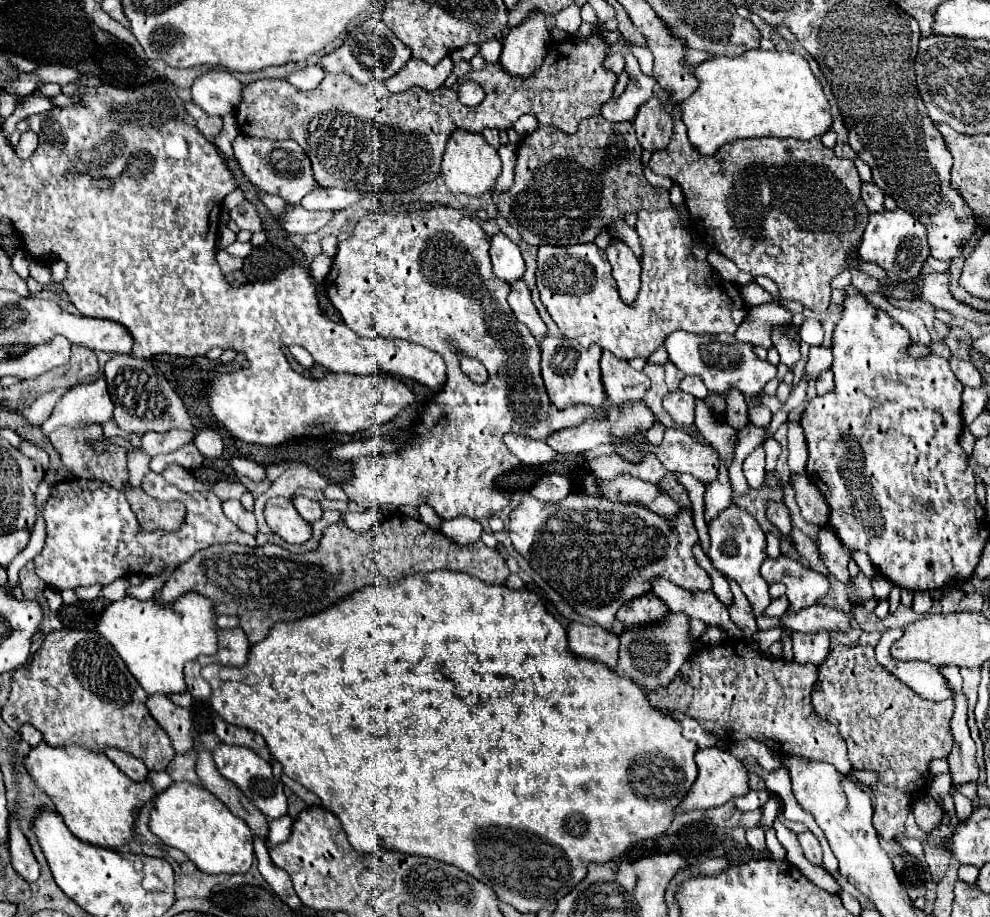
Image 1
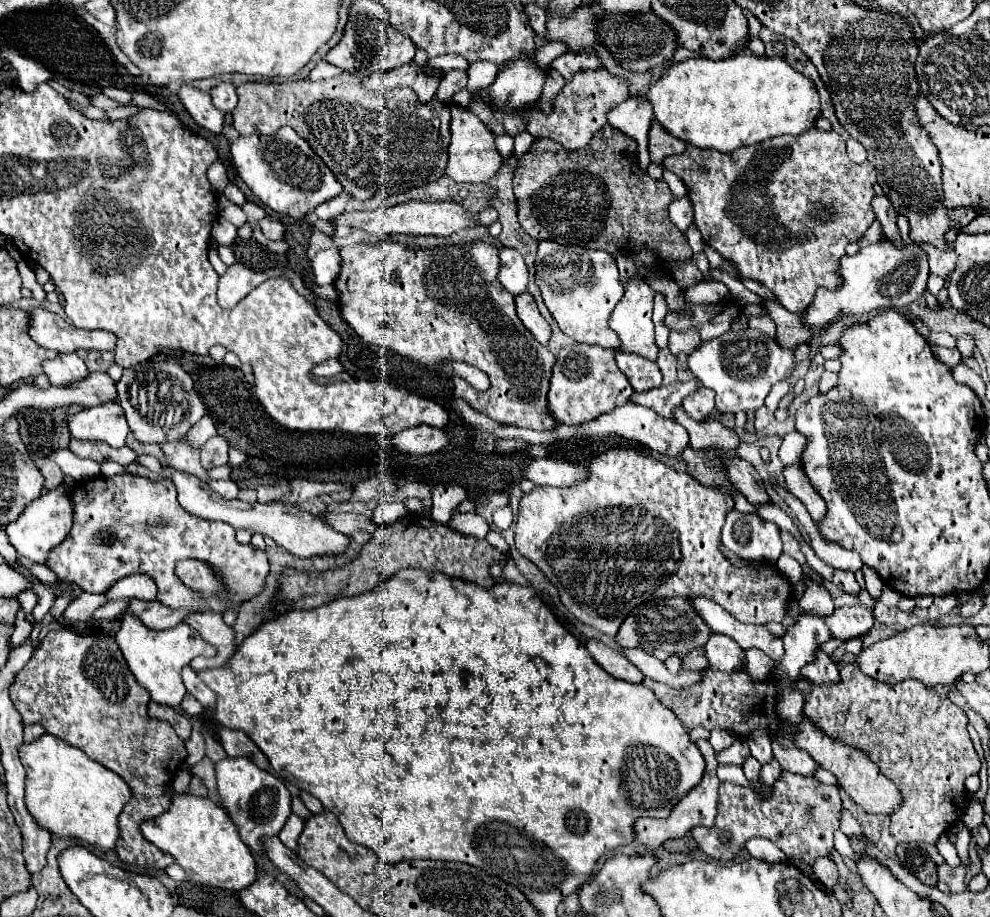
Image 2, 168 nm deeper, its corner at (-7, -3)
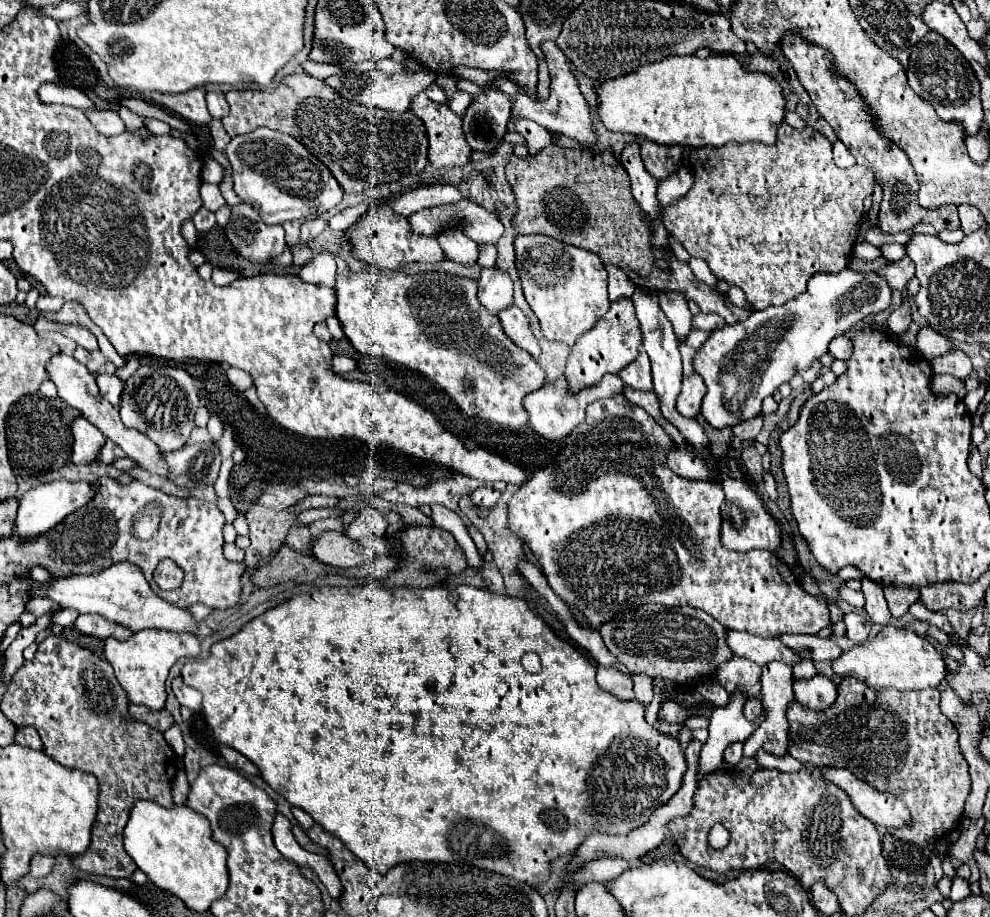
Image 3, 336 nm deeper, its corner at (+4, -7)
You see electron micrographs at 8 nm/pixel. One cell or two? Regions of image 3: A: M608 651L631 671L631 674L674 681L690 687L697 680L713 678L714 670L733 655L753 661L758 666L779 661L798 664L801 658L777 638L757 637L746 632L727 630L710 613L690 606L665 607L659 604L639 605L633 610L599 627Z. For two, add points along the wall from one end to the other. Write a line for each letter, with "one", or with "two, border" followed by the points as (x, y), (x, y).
A: two, border (726, 629), (724, 641), (733, 654)

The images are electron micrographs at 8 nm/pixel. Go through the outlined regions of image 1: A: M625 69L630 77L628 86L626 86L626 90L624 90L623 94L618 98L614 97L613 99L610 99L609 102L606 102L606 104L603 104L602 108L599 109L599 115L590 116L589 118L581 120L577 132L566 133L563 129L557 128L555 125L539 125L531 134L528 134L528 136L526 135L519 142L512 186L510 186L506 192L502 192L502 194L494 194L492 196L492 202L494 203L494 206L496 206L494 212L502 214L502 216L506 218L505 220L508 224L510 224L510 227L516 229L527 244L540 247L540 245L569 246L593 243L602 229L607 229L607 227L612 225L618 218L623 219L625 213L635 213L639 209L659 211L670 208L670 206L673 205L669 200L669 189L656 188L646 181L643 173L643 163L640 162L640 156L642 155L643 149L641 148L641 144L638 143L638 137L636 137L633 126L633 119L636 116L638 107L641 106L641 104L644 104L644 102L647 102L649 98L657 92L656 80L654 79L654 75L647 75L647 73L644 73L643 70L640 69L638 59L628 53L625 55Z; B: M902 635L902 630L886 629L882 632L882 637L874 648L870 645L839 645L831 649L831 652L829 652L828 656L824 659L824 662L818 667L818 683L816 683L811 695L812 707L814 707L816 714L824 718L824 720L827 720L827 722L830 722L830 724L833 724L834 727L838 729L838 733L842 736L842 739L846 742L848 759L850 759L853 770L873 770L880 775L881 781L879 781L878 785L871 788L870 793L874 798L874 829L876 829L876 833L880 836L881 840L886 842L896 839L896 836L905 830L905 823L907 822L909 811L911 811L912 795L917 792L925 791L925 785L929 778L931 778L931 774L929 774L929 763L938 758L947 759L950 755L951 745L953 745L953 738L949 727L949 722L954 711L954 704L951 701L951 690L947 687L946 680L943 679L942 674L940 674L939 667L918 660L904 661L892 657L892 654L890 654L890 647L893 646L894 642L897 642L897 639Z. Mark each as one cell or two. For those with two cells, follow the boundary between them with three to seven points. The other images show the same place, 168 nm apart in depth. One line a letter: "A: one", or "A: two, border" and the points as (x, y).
A: two, border (599, 115), (608, 120), (632, 121)
B: two, border (874, 648), (874, 658), (922, 697), (936, 701), (950, 699)

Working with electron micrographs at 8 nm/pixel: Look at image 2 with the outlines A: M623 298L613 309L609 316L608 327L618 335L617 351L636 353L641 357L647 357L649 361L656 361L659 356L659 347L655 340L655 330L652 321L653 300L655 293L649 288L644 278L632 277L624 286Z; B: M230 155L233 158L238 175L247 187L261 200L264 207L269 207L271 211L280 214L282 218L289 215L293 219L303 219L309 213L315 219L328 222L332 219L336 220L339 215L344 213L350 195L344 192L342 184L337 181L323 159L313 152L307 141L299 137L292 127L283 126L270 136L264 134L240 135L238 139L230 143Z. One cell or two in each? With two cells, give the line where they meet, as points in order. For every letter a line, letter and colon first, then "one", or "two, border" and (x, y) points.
A: one
B: two, border (343, 193), (321, 202), (313, 210), (312, 214)

